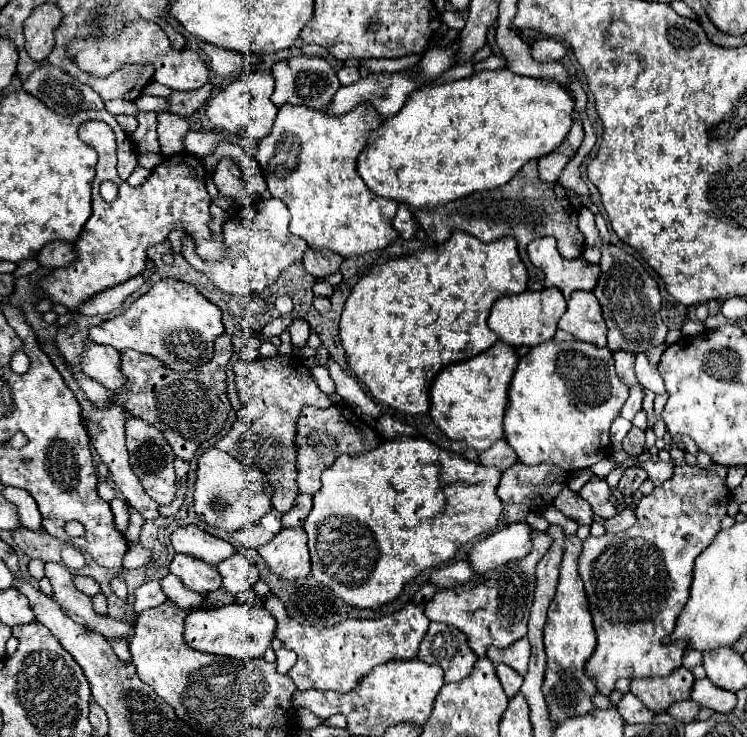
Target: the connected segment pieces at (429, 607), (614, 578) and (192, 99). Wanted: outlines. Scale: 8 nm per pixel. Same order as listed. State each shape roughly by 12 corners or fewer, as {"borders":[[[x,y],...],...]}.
{"borders":[[[532,531],[528,557],[426,603],[486,657],[526,635],[536,563],[552,537]],[[674,467],[624,533],[588,537],[586,673],[670,675],[662,645],[728,515],[728,467]],[[210,83],[198,91],[172,91],[168,111],[190,117],[210,99]]]}

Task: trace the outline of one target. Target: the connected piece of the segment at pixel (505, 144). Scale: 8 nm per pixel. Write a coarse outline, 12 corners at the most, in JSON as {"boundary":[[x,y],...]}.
{"boundary":[[480,71],[420,87],[356,171],[446,205],[570,131],[556,81]]}

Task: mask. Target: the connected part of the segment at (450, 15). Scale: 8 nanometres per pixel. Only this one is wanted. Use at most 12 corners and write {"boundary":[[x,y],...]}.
{"boundary":[[446,11],[444,23],[452,29],[462,29],[464,17],[458,11]]}

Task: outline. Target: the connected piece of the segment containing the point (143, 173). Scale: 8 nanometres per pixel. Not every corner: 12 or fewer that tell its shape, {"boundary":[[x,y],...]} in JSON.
{"boundary":[[138,165],[127,182],[132,187],[143,184],[150,171]]}

